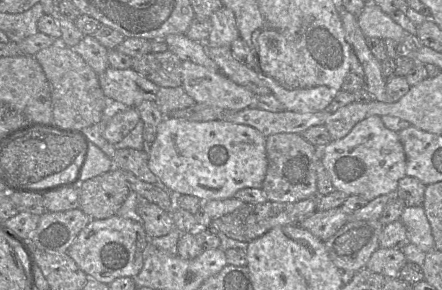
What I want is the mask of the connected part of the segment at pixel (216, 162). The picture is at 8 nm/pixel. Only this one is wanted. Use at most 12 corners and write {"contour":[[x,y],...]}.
{"contour":[[164,117],[147,151],[173,194],[262,188],[266,137],[226,119]]}

